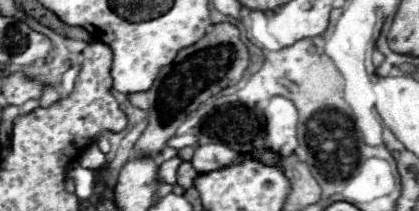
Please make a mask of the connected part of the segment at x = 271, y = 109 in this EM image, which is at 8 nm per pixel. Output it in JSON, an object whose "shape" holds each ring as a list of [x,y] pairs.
{"shape":[[[273,96],[269,106],[265,108],[267,118],[267,136],[265,136],[265,148],[271,148],[279,156],[289,156],[297,148],[297,108],[291,100],[283,96]]]}

